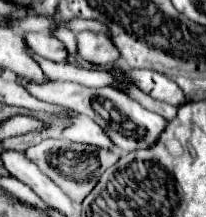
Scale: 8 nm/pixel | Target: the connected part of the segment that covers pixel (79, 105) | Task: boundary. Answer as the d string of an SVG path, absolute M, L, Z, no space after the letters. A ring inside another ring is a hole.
M17 77L17 81L37 99L53 105L61 105L67 109L75 109L87 117L91 117L95 123L99 123L105 133L111 137L111 141L123 149L123 151L133 151L133 149L145 149L151 147L159 135L163 133L167 121L153 113L147 111L143 105L139 105L135 99L127 97L125 93L111 89L111 87L101 87L101 89L89 89L77 83L61 83L61 81L45 81L43 85L35 85L35 81L23 81Z

